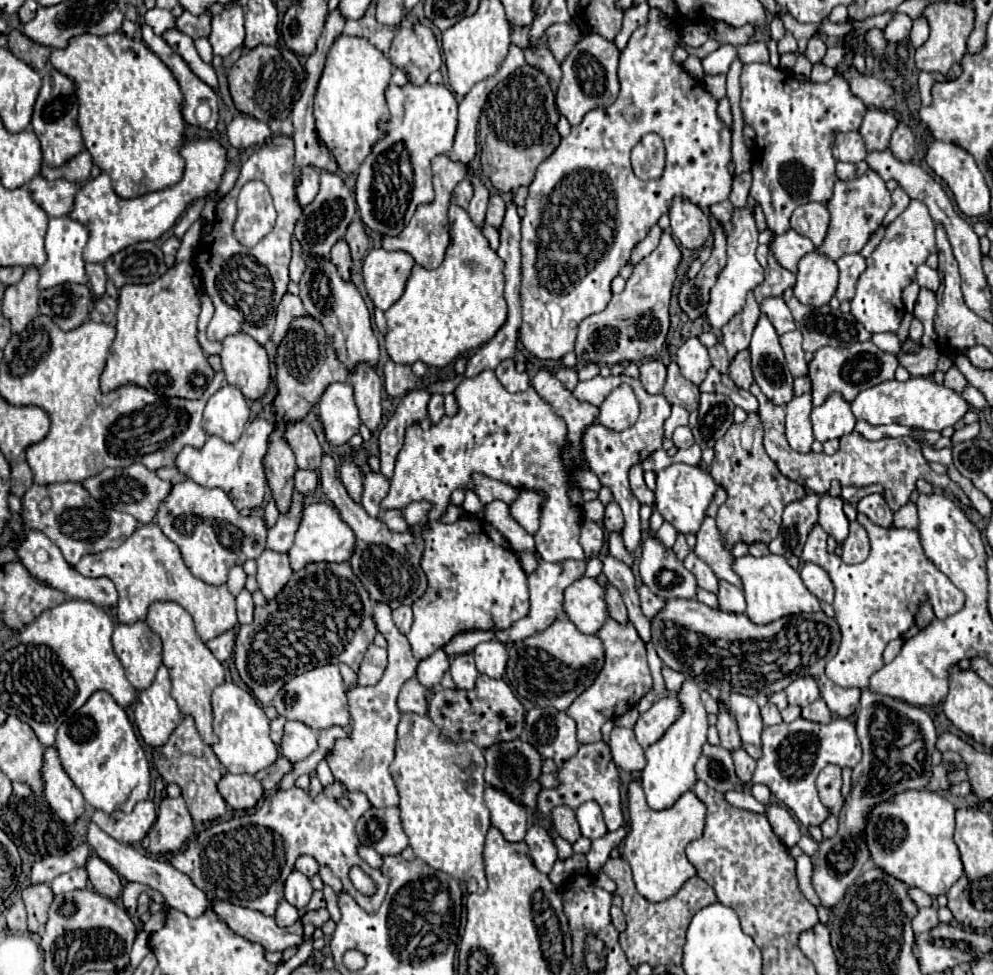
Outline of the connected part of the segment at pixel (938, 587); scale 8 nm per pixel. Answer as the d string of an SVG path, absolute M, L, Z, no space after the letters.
M858 514L858 522L870 538L870 554L862 564L850 566L836 554L830 554L826 548L828 534L820 524L810 530L800 562L814 562L822 566L836 588L832 606L842 632L842 642L838 654L826 664L826 676L838 686L868 688L870 676L884 666L882 652L886 644L902 636L902 632L914 624L916 606L920 602L930 602L936 618L946 618L964 606L964 594L930 560L926 560L916 530L894 526L878 528L862 514Z

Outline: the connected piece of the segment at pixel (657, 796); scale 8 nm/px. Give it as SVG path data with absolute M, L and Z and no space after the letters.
M690 678L684 680L684 684L676 696L680 700L682 714L676 718L676 722L664 732L664 736L658 742L654 742L652 746L646 748L648 764L640 776L648 806L654 810L670 808L670 804L674 804L684 792L688 792L694 786L694 782L696 782L694 764L702 752L702 746L706 744L708 714L706 714L704 706L700 704L700 690L698 690L696 682Z

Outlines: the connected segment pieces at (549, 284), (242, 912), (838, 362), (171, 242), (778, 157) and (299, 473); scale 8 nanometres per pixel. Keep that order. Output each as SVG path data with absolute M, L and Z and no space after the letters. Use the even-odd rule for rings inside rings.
M650 8L648 22L632 32L626 48L620 52L620 94L616 102L608 108L586 112L584 120L572 126L554 154L536 170L526 198L526 216L522 218L522 324L518 334L524 348L540 360L558 360L574 350L578 324L582 318L606 308L612 296L612 278L618 276L632 248L646 238L658 218L668 214L670 196L684 196L706 210L730 194L730 128L720 120L716 112L718 102L702 82L674 62L672 54L680 40L680 28L660 8ZM650 132L660 134L666 146L666 168L660 180L640 180L630 166L630 150Z
M214 902L212 908L236 934L262 944L268 952L286 952L288 948L302 944L304 932L300 922L280 928L270 916L250 908L234 906L230 902Z
M856 342L848 348L824 346L818 352L814 352L814 358L808 364L810 368L808 376L812 380L812 404L814 406L822 404L830 392L840 392L846 402L852 402L858 392L876 386L880 382L892 380L898 366L900 360L896 354L878 350L872 342Z
M170 236L164 246L162 246L162 252L164 252L164 258L166 258L166 264L172 266L174 264L174 256L176 256L176 250L180 246L180 240L176 236Z
M744 64L742 76L742 116L744 122L750 124L756 132L754 138L754 154L752 154L752 188L750 196L760 202L766 226L774 234L782 234L790 228L790 214L796 206L806 202L822 202L826 204L832 196L832 186L836 180L836 160L832 156L834 136L838 132L858 130L862 124L862 114L866 106L850 92L850 86L842 76L834 76L826 84L800 82L788 72L774 68L772 64Z
M296 470L294 474L294 486L302 494L312 494L318 482L318 474L312 470Z

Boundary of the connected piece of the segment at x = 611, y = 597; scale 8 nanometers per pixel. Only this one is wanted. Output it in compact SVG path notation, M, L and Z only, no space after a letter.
M608 582L606 588L604 588L604 592L606 592L606 606L608 606L610 616L612 616L614 620L618 620L618 622L626 622L626 620L628 620L628 616L626 616L626 606L624 606L624 602L622 602L622 596L620 596L618 588Z

